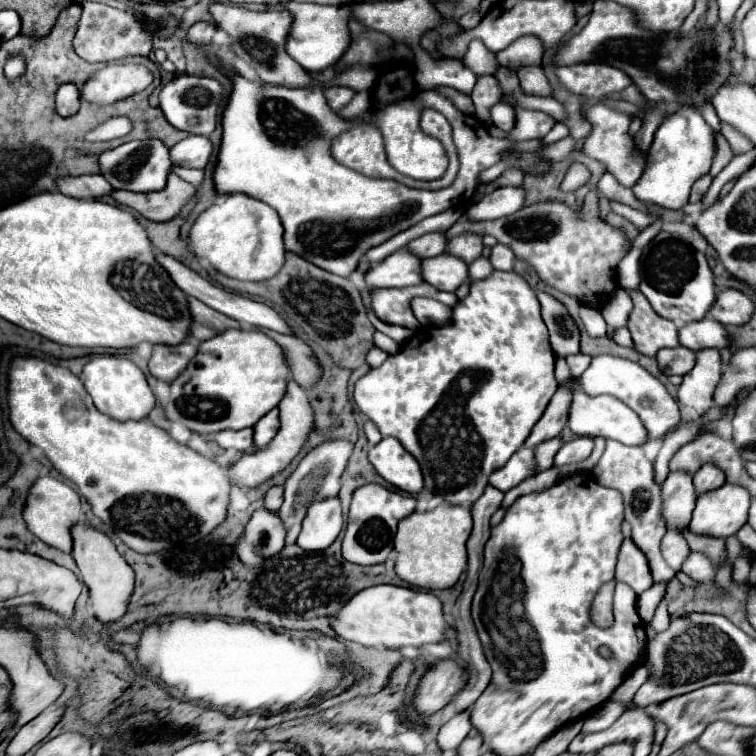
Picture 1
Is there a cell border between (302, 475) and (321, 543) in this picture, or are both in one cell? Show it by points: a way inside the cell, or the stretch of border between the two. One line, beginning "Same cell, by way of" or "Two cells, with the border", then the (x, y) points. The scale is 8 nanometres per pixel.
Two cells, with the border (295, 544), (301, 531), (301, 522), (304, 520), (308, 507), (314, 501), (338, 496)

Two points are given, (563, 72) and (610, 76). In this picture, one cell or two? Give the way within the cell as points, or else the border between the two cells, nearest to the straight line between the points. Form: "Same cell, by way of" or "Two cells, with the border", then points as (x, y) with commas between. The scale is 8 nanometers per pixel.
Same cell, by way of (570, 81)

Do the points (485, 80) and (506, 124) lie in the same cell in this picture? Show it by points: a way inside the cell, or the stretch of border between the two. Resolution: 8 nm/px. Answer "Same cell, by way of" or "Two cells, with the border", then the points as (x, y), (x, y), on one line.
Two cells, with the border (491, 125), (490, 107), (492, 105), (496, 105), (496, 103), (499, 103), (502, 100)

